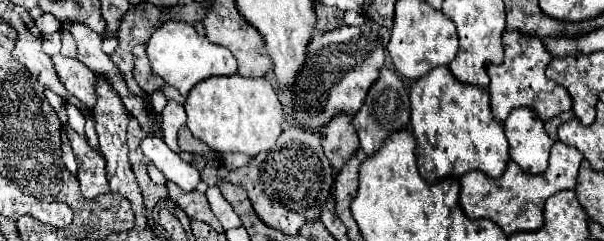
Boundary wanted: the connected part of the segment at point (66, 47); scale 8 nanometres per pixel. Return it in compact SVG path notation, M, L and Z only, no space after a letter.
M71 20L63 22L63 24L61 24L61 30L59 30L59 34L61 34L61 42L63 42L63 46L61 46L61 54L63 54L63 56L77 58L77 46L75 46L75 40L73 40L69 28L71 28Z

